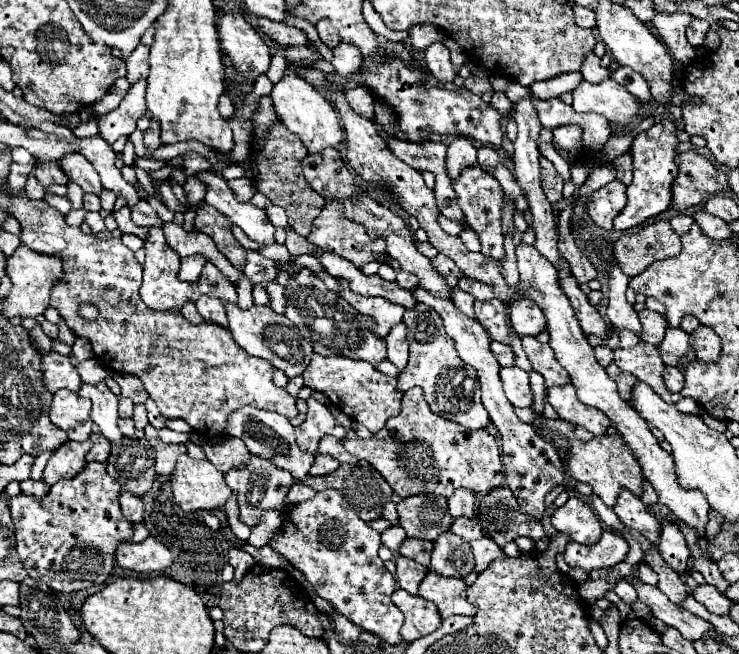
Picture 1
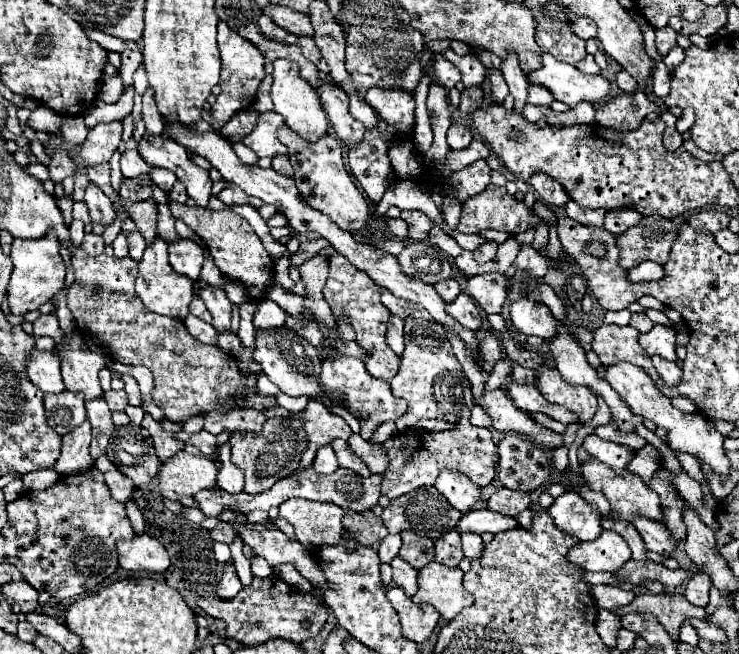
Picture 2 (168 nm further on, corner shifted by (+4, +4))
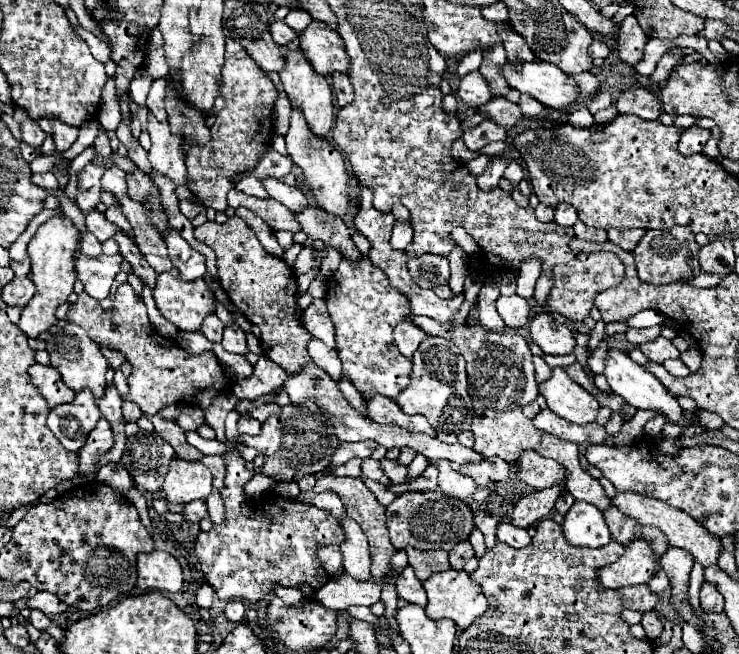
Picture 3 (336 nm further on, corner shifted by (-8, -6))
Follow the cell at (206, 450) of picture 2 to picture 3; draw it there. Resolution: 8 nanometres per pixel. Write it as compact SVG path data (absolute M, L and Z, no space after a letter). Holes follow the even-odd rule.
M236 450L222 454L222 460L226 462L226 486L220 494L226 506L226 522L214 526L206 534L200 534L196 540L196 554L208 584L224 600L242 598L250 602L266 600L272 584L298 588L298 584L308 582L314 590L318 590L328 576L324 574L320 562L316 562L316 546L320 546L320 542L342 544L346 538L342 526L316 506L302 504L298 500L288 502L284 498L274 500L274 506L262 506L262 512L272 514L272 520L262 518L262 512L254 518L244 518L240 514L240 504L244 502L242 488L254 472L244 468L244 460Z

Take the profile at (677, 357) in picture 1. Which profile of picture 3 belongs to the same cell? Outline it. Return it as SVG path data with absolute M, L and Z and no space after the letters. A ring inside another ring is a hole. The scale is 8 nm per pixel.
M658 336L656 340L652 340L652 342L648 342L648 344L642 344L640 350L648 356L648 360L658 362L658 364L662 364L662 362L668 360L668 358L680 358L680 352L678 352L678 350L674 348L674 344L672 344L668 338L664 338L664 336Z

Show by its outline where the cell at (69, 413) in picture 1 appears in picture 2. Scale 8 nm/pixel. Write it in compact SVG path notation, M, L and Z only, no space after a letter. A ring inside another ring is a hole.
M64 390L60 394L46 394L44 408L50 428L60 436L68 434L72 428L86 420L84 398L80 396L80 392Z

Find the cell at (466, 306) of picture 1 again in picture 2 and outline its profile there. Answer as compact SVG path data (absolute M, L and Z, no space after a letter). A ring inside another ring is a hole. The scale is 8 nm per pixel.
M456 280L436 282L436 284L434 284L434 290L436 290L446 302L452 302L452 298L456 298L456 294L460 294L460 286L458 286Z

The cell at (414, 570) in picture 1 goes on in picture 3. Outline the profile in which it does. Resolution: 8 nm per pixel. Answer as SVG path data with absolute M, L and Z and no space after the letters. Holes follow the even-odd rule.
M406 566L400 574L400 578L396 580L396 592L400 598L404 598L406 602L412 602L412 604L418 604L418 606L426 606L426 592L424 592L424 586L420 580L416 580L414 576L414 570L410 566Z

